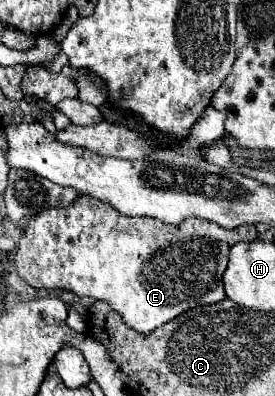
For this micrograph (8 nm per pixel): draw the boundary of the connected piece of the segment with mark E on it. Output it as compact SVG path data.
M82 196L68 208L44 210L28 224L24 238L16 248L16 268L18 274L34 288L64 288L76 296L106 300L128 326L142 334L150 334L194 306L224 300L226 294L222 274L228 264L230 248L236 242L254 242L256 238L258 234L254 224L226 230L214 222L186 218L186 222L170 226L154 218L122 216L118 210L114 210L114 206L106 206L106 202L98 202L90 196Z

